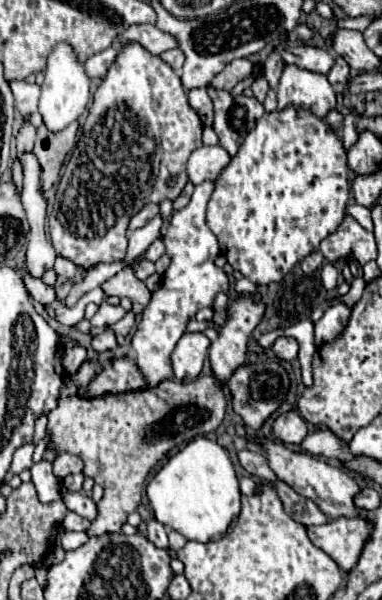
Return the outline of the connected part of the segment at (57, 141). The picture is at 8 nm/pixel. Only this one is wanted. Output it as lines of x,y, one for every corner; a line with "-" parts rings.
71,123
61,133
51,133
45,125
41,125
37,129
37,139
35,139
33,153
37,155
37,159
41,163
43,191
51,189
59,181
61,165
77,143
77,139
75,139
77,129
79,129
79,123

